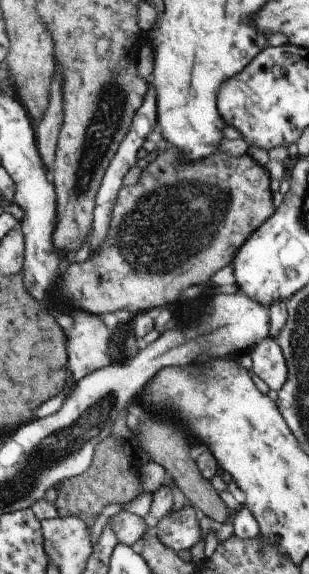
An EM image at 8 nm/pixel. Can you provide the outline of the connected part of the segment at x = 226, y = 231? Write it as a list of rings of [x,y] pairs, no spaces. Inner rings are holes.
[[[166,147],[164,152],[160,152],[159,157],[154,160],[154,168],[152,165],[150,168],[143,171],[139,171],[138,180],[135,184],[122,186],[118,190],[116,200],[114,200],[114,205],[112,212],[110,212],[110,226],[108,226],[108,232],[106,232],[106,240],[104,244],[100,246],[98,252],[92,252],[92,256],[89,256],[80,262],[80,264],[75,264],[70,262],[68,266],[58,276],[58,280],[54,282],[54,292],[52,294],[52,302],[46,304],[46,310],[62,310],[64,306],[68,306],[70,310],[84,310],[86,314],[99,315],[103,312],[114,312],[115,310],[129,310],[132,313],[140,314],[143,312],[152,313],[157,307],[165,307],[165,305],[174,305],[176,304],[176,298],[178,294],[192,286],[192,284],[206,284],[210,280],[210,276],[220,270],[222,266],[226,266],[230,260],[233,260],[235,253],[238,251],[238,248],[250,237],[250,234],[266,220],[270,218],[274,213],[274,208],[271,200],[271,191],[269,188],[270,179],[269,174],[264,168],[258,164],[252,157],[248,156],[247,153],[242,154],[242,156],[226,156],[223,152],[214,152],[208,160],[202,158],[198,162],[190,162],[190,164],[182,164],[180,162],[180,154],[183,152],[178,152],[176,148]]]

